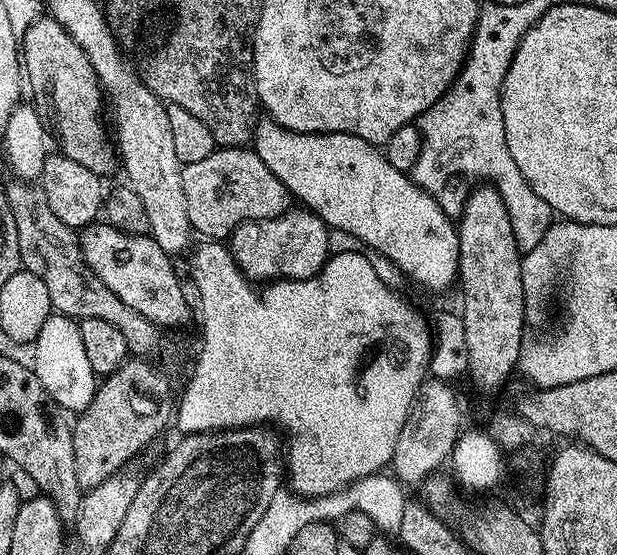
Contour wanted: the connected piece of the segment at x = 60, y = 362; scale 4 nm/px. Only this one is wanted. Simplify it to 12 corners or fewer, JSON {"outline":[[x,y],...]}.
{"outline":[[52,314],[31,349],[44,393],[82,413],[97,376],[78,323]]}

